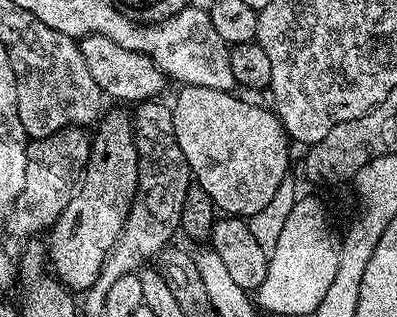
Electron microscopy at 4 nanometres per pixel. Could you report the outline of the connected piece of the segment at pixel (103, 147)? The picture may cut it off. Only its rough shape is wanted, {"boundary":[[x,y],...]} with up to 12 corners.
{"boundary":[[128,108],[108,110],[85,182],[48,234],[52,276],[86,291],[139,187]]}

